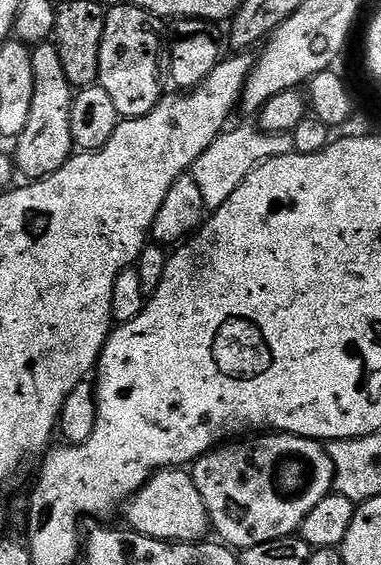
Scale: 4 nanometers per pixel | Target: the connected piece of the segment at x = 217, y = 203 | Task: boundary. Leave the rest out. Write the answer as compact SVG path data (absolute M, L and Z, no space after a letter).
M258 127L235 128L224 130L220 136L197 158L193 175L197 182L197 187L201 189L201 198L205 198L205 206L208 210L221 207L225 202L229 202L229 194L245 182L245 178L256 168L258 164L263 164L266 160L290 156L295 152L293 138L289 134L269 134L259 131Z

